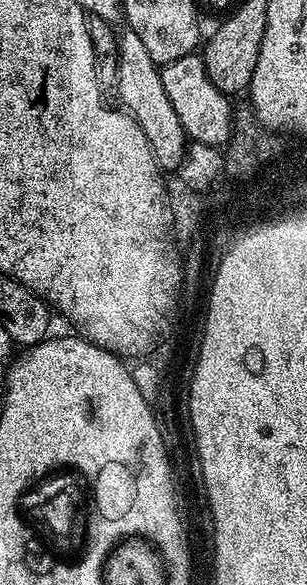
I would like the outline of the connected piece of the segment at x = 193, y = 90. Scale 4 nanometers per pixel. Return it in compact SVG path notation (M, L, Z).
M191 54L176 58L176 62L161 65L161 70L168 102L172 102L172 110L176 110L176 118L180 118L180 126L184 126L187 137L193 143L207 144L216 149L227 145L233 129L235 109L229 98L220 94L208 78L201 55Z

